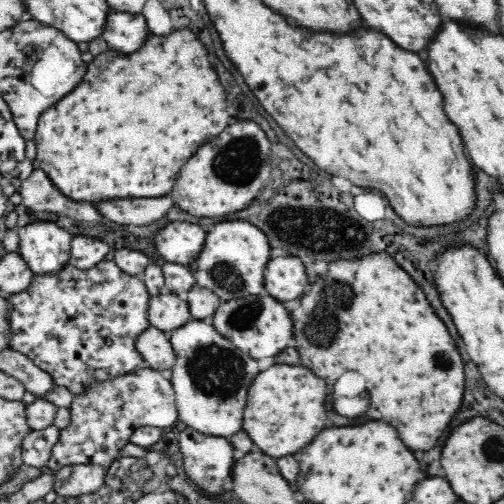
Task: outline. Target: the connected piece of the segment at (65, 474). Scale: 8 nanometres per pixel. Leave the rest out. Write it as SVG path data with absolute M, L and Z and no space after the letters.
M70 464L55 472L53 490L58 495L81 497L96 494L105 485L109 465Z

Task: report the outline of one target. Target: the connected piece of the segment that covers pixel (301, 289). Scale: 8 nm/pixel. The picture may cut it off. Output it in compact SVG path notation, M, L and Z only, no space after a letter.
M298 256L273 259L265 272L265 290L280 302L300 299L308 286L306 266Z

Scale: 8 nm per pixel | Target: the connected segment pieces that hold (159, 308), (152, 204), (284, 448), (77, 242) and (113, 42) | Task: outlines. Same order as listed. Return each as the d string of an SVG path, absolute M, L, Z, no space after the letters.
M172 292L150 299L149 319L152 327L169 334L194 320L186 297Z
M170 196L154 200L114 200L98 206L106 218L118 224L132 226L150 226L162 220L172 208L174 200Z
M274 364L260 372L250 386L244 412L244 430L270 456L280 458L296 454L308 446L328 422L326 414L326 382L304 366Z
M78 235L71 242L69 265L82 271L90 270L104 262L110 250L109 244L98 238Z
M112 12L102 38L112 50L125 55L136 54L146 41L154 35L149 29L148 21L143 12Z

